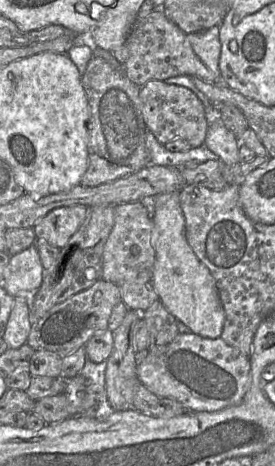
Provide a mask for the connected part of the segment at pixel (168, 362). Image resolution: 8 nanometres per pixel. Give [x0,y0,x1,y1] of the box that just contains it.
[137,333,251,411]

